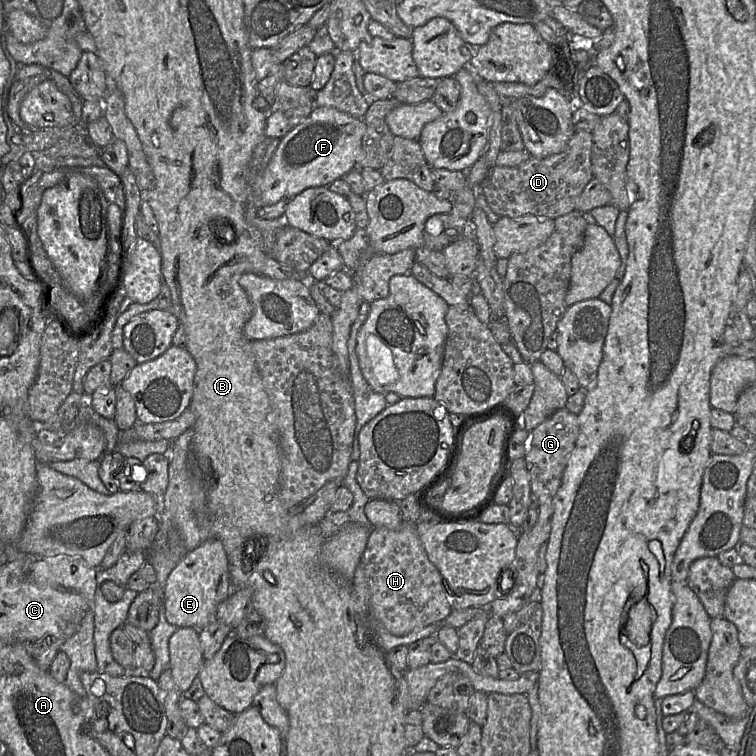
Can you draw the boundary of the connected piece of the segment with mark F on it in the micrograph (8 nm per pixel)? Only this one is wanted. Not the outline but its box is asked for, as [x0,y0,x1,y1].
[261,106,365,207]

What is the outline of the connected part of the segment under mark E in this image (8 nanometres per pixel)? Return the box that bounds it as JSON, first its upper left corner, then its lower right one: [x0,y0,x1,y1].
[164,539,232,631]

